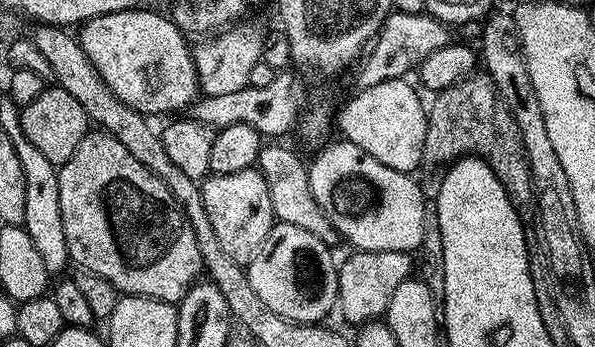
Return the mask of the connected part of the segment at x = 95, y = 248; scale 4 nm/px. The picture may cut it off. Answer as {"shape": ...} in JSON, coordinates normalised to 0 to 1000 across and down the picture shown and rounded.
{"shape":[[[170,375],[151,378],[150,389],[139,398],[139,409],[133,409],[133,432],[126,432],[126,444],[119,444],[119,455],[113,455],[113,467],[96,484],[96,522],[99,524],[99,605],[106,628],[106,663],[113,686],[116,744],[129,772],[160,778],[160,790],[185,807],[197,827],[198,844],[212,853],[250,853],[255,865],[272,865],[289,879],[304,867],[319,830],[333,816],[331,793],[339,790],[341,758],[334,697],[321,640],[311,622],[309,602],[304,599],[276,519],[262,507],[247,478],[240,478],[240,467],[234,467],[234,455],[227,455],[220,444],[220,432],[213,432],[213,421],[207,421],[207,409],[200,409],[192,392]]]}

